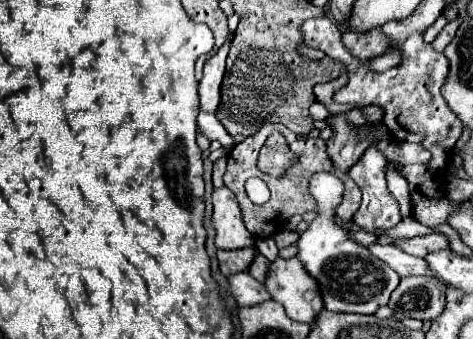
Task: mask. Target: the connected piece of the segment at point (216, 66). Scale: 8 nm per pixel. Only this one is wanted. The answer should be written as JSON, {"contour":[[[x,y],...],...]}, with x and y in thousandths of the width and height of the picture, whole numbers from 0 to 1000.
{"contour":[[[474,127],[469,145],[457,150],[436,186],[431,186],[431,227],[423,239],[423,322],[452,333],[461,322],[465,298],[465,245],[474,227],[474,180],[482,162],[482,133]]]}

